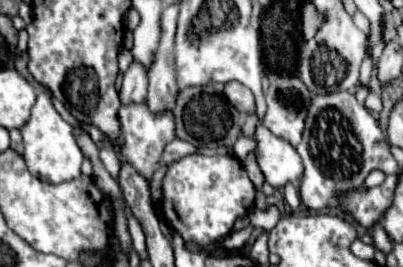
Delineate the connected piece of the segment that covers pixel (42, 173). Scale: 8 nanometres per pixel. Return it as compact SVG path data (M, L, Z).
M48 93L38 95L36 105L32 107L32 115L20 133L22 133L22 141L24 141L24 161L28 165L28 171L34 177L40 177L42 181L48 181L52 185L80 177L80 165L82 165L84 155L74 139L72 125L66 123L58 115L58 111L52 107Z

